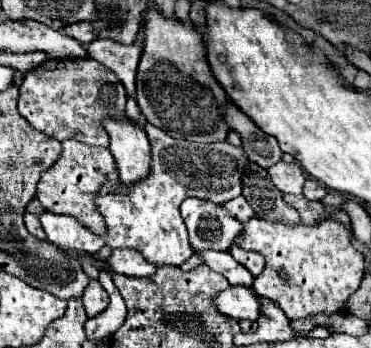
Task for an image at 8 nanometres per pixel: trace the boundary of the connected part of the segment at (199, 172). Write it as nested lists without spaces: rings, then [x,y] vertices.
[[[145,125],[149,143],[151,143],[151,171],[147,179],[141,179],[133,185],[121,185],[115,191],[111,181],[101,185],[95,205],[97,211],[105,219],[107,233],[105,237],[97,237],[81,221],[75,217],[43,213],[41,225],[46,233],[46,238],[51,243],[63,249],[85,251],[90,254],[98,252],[103,245],[115,247],[129,247],[139,251],[149,263],[161,265],[175,265],[179,267],[185,263],[193,249],[187,239],[185,223],[179,215],[179,205],[187,197],[207,199],[213,203],[225,203],[241,195],[243,181],[241,175],[245,170],[247,155],[243,147],[235,147],[225,143],[209,143],[209,145],[193,145],[185,139],[173,139],[165,131],[157,129],[155,125]]]

